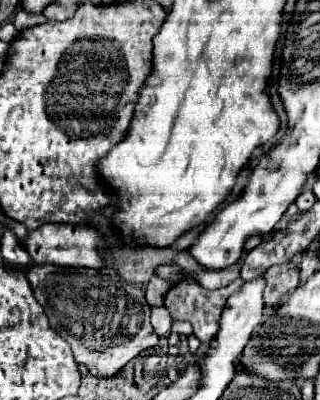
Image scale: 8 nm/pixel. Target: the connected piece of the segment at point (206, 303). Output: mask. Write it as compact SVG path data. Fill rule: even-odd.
M182 279L180 283L176 283L176 285L170 287L170 291L168 291L166 299L164 299L164 305L170 309L172 319L176 319L176 321L190 321L192 323L194 335L200 339L200 343L210 343L216 337L218 329L220 329L220 315L224 311L226 299L232 293L236 293L242 285L244 285L244 281L242 279L236 279L236 281L232 281L226 287L220 287L216 291L208 291L208 289L204 289L194 279Z

